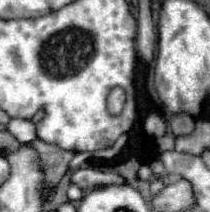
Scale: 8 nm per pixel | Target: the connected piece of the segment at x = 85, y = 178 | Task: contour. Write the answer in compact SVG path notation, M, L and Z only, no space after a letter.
M77 169L71 173L71 181L81 187L83 191L91 191L97 187L107 187L107 185L127 185L127 179L121 177L119 173L105 173L97 169Z

